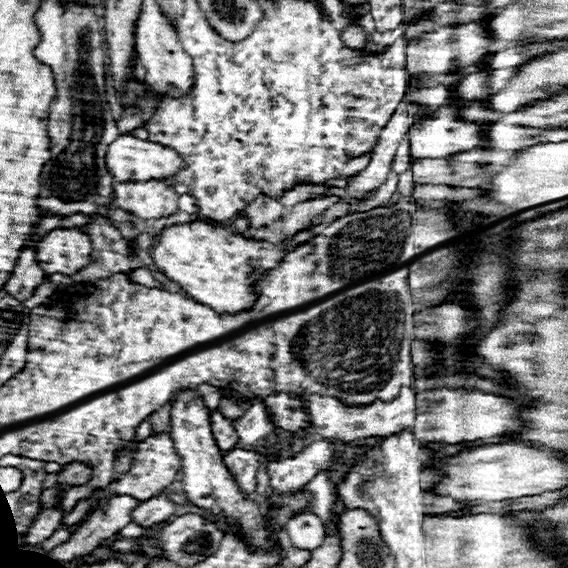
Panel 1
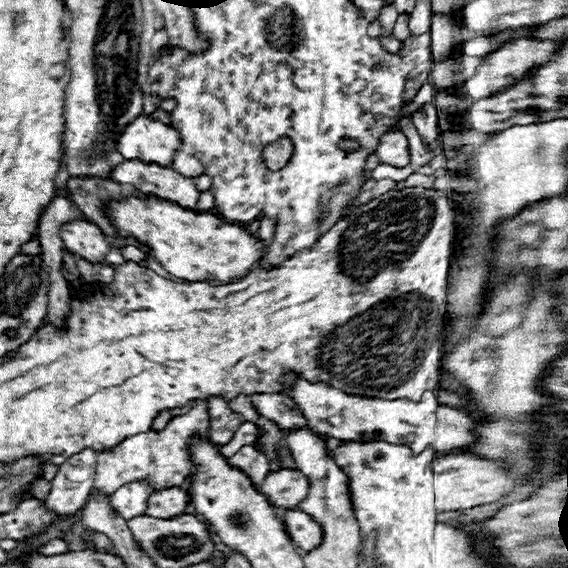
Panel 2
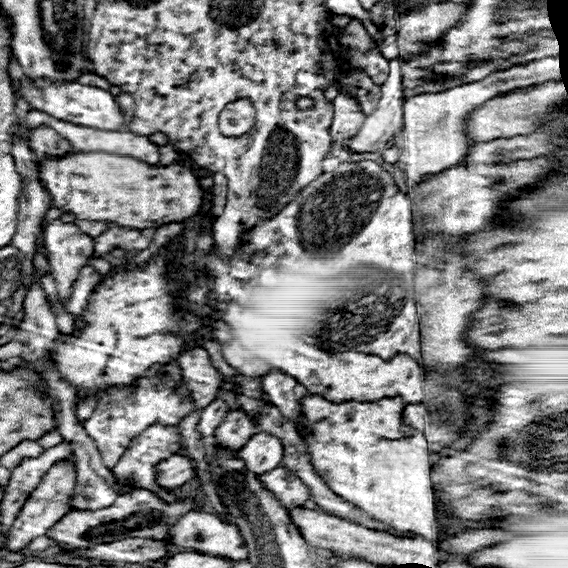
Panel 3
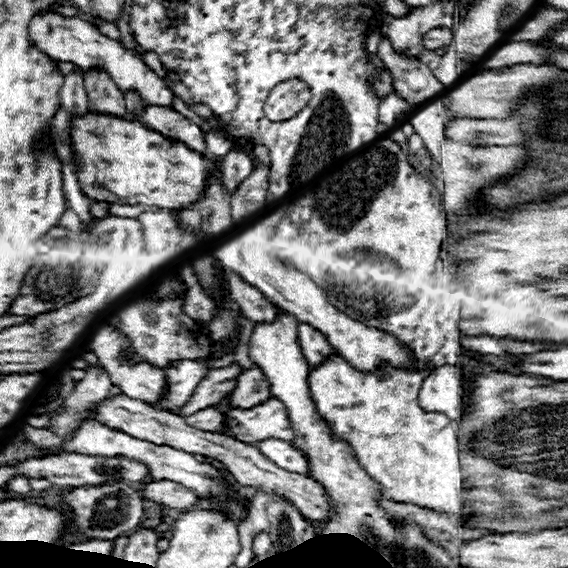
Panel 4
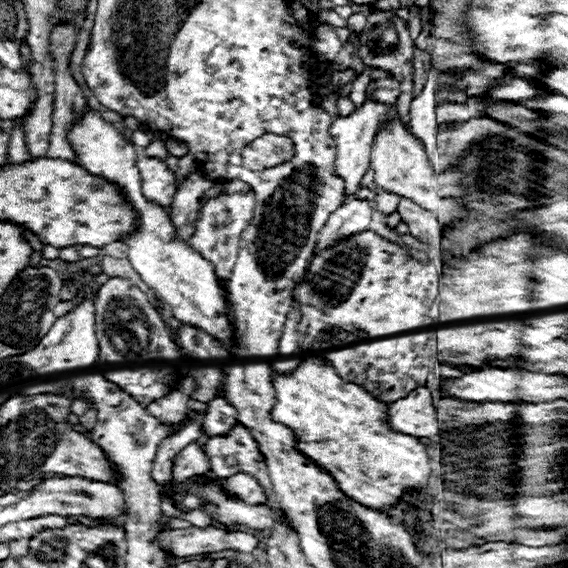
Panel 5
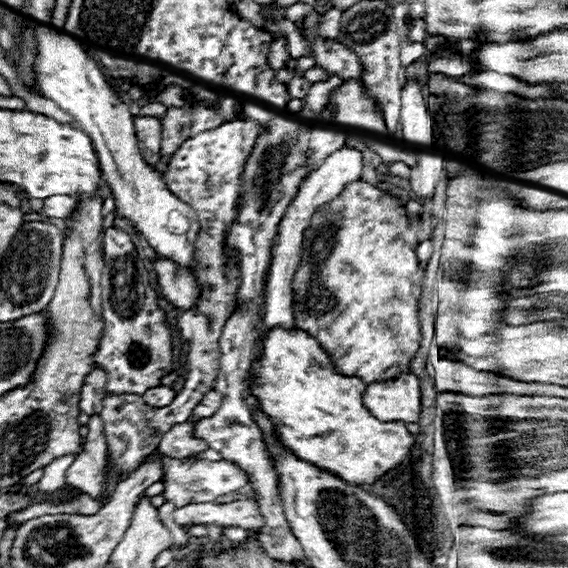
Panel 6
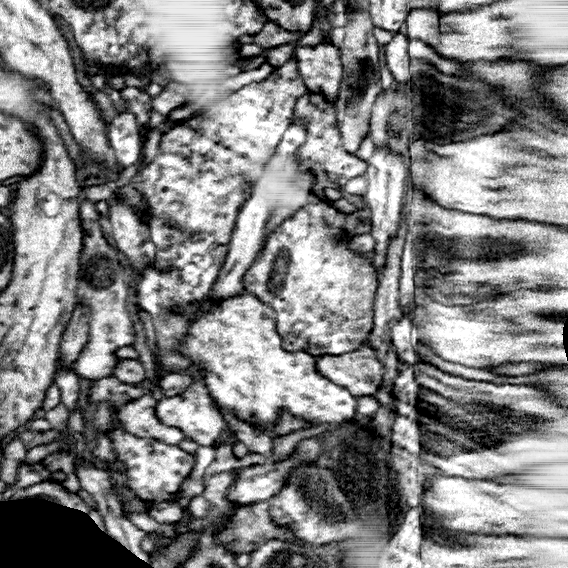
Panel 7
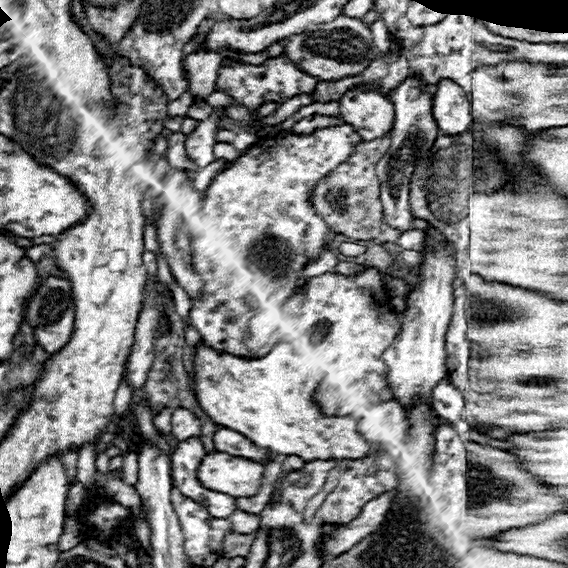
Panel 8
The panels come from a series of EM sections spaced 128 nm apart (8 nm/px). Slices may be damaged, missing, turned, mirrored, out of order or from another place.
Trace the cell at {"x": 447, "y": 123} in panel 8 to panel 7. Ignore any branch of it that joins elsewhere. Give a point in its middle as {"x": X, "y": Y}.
{"x": 398, "y": 62}

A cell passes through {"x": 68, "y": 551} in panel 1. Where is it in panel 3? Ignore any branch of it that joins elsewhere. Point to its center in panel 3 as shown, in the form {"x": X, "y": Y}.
{"x": 137, "y": 466}

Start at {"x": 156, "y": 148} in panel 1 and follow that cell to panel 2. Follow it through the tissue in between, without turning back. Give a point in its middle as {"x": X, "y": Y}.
{"x": 144, "y": 141}

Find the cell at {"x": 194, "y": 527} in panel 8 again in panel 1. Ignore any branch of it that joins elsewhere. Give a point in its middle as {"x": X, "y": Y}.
{"x": 308, "y": 532}

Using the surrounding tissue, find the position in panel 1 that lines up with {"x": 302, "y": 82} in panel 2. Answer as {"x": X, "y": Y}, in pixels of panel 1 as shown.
{"x": 274, "y": 97}

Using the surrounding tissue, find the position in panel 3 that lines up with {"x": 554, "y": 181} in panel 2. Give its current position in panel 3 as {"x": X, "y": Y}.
{"x": 508, "y": 147}

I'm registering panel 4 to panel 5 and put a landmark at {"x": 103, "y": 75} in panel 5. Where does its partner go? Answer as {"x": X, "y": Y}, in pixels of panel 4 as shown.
{"x": 130, "y": 21}

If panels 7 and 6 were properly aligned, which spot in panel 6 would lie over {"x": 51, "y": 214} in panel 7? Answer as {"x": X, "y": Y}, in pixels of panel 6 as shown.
{"x": 84, "y": 228}

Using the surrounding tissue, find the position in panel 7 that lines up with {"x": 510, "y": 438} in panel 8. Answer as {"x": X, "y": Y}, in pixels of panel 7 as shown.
{"x": 462, "y": 375}

